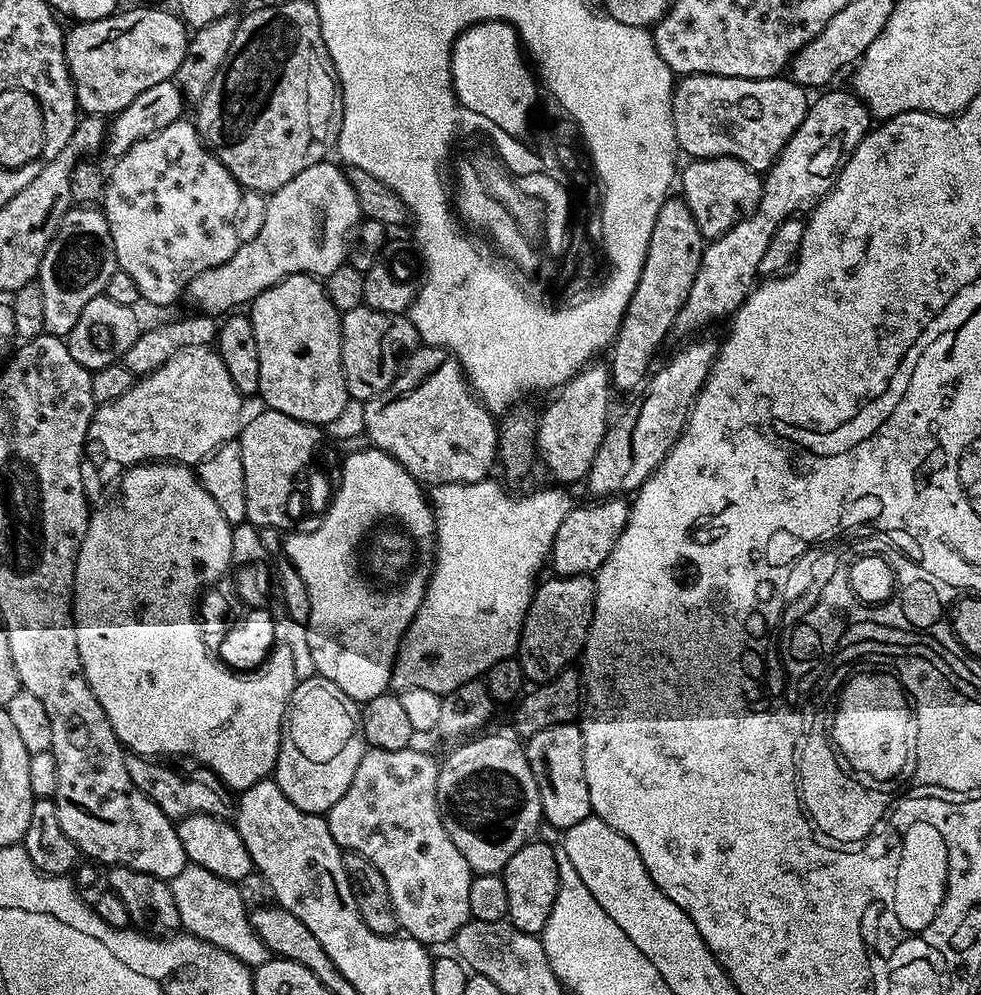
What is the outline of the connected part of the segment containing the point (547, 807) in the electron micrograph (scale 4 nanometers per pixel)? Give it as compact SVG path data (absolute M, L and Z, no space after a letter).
M579 723L546 726L538 734L527 737L524 753L534 770L540 791L540 815L551 826L563 830L593 815L590 790L586 786L586 770L582 758L582 734Z

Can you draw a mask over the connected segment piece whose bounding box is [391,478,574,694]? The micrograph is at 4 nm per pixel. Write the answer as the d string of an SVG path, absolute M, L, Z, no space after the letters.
M489 478L469 484L437 484L431 489L430 503L432 513L436 515L436 554L432 566L432 576L428 579L428 589L424 595L422 606L418 610L418 614L414 614L414 618L404 635L404 641L396 651L396 661L392 667L391 687L393 689L399 690L410 686L419 686L419 688L434 690L443 694L462 686L462 682L470 682L483 677L488 668L494 666L494 662L507 660L517 655L520 647L522 622L526 618L526 610L530 606L533 591L538 583L538 577L541 575L541 573L539 574L540 567L543 564L545 567L552 551L554 534L558 534L558 526L562 526L562 518L566 518L566 514L574 507L574 500L571 500L564 493L567 491L560 486L544 488L541 492L534 493L533 496L511 496L508 493L511 491L503 483L497 482L495 484L494 480Z

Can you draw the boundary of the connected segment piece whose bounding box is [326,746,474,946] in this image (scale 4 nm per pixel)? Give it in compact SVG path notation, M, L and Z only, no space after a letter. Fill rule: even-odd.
M409 746L402 750L368 748L362 762L358 762L358 770L354 770L354 782L350 782L346 794L342 794L342 798L338 798L338 802L334 802L334 806L326 814L328 829L337 846L342 850L362 854L366 858L370 858L370 862L374 862L374 866L378 866L382 878L386 878L386 886L390 890L390 898L394 902L397 925L412 939L420 941L425 946L444 944L447 940L449 943L455 937L458 929L468 923L470 919L470 882L474 875L472 868L466 862L466 858L462 858L458 846L454 846L454 842L450 842L450 834L446 834L446 826L442 826L442 818L436 801L439 773L438 760L432 756L427 756L424 752L419 752L416 746Z

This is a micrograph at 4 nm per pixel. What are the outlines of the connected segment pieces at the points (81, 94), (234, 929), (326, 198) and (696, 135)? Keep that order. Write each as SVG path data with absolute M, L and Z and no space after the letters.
M132 8L129 12L120 10L101 20L85 20L83 22L73 23L71 26L73 28L71 29L69 27L64 37L66 62L72 75L72 85L76 91L76 102L79 111L89 116L102 116L105 118L116 116L117 113L123 111L126 106L130 105L130 102L133 102L134 98L137 98L138 94L141 94L142 91L149 89L150 86L157 85L158 82L166 82L167 80L173 79L178 70L178 66L182 66L182 58L186 58L186 46L188 45L190 29L175 11L167 12L164 8Z
M188 863L182 872L169 881L174 902L177 903L181 927L192 936L208 941L234 954L248 967L264 965L272 958L271 952L253 930L251 915L244 896L235 881L219 878L197 864Z
M332 163L315 164L302 170L298 178L290 178L286 186L267 197L268 205L264 208L264 221L260 224L260 233L253 240L245 239L235 254L226 262L222 262L222 266L214 266L198 274L188 284L186 300L196 307L193 309L204 314L228 314L239 309L236 308L239 304L251 305L258 294L282 282L287 276L327 278L346 263L350 237L359 225L362 213L358 194L354 194L354 186L350 186L345 169L339 163Z
M680 76L672 90L676 146L688 158L729 156L761 174L798 130L810 96L791 78L751 80L737 76Z

